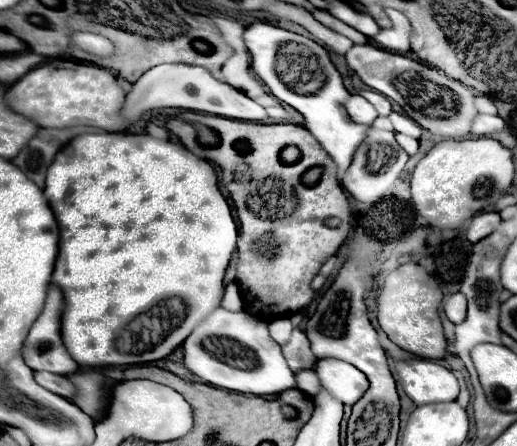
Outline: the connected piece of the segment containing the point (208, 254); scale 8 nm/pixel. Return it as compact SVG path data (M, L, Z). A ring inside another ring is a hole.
M127 133L79 135L57 153L49 167L45 197L49 199L61 229L59 255L51 281L63 291L65 299L61 323L63 343L81 367L119 367L163 359L187 339L203 317L221 305L223 275L237 247L237 227L231 209L217 187L215 169L205 159L187 151L181 143ZM169 297L181 297L185 305L189 305L185 335L171 335L149 353L119 353L115 349L117 319L127 315L135 317Z

